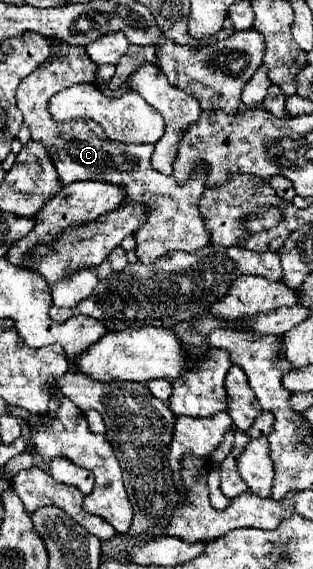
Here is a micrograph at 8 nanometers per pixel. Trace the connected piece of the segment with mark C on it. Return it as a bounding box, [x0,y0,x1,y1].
[16,40,210,264]

